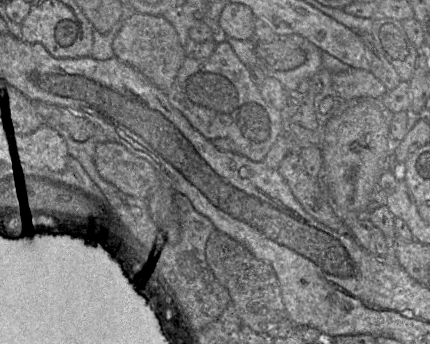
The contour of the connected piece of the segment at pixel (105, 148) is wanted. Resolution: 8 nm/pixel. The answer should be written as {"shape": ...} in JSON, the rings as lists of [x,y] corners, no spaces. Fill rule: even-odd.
{"shape":[[[100,142],[95,150],[95,166],[100,176],[122,192],[148,198],[161,183],[155,168],[118,142]]]}

